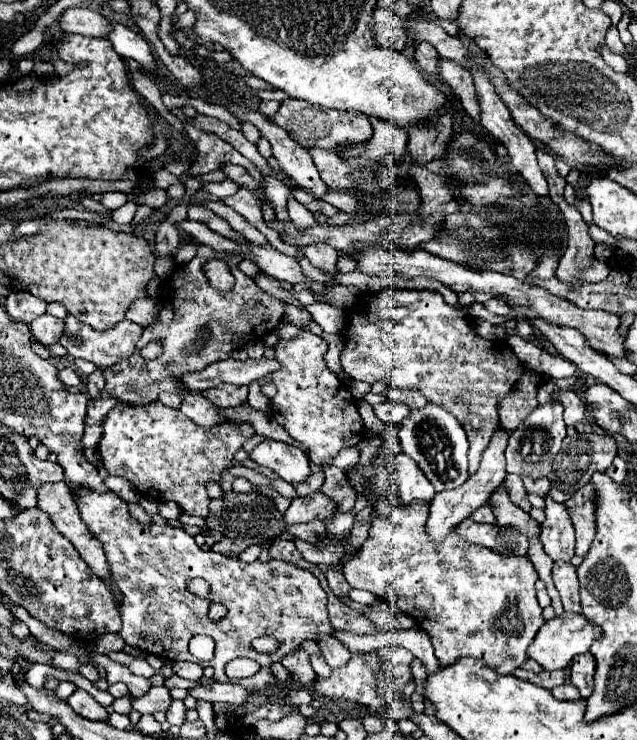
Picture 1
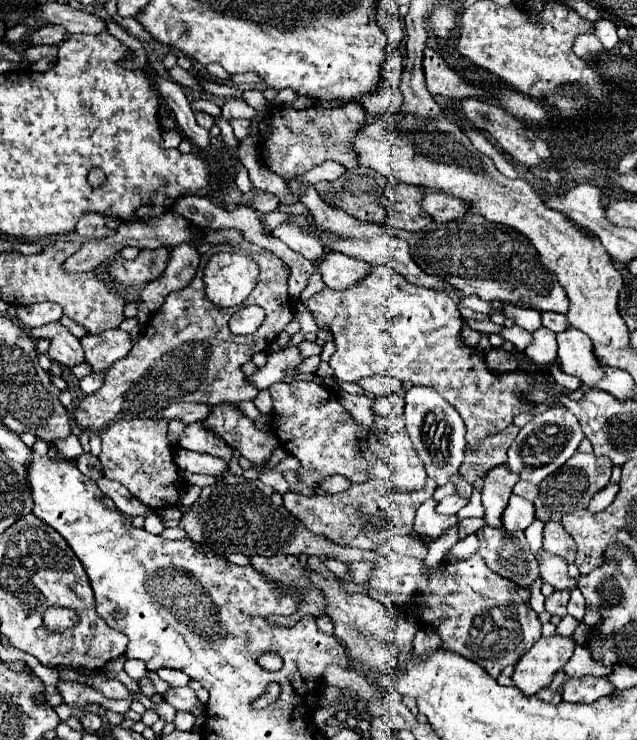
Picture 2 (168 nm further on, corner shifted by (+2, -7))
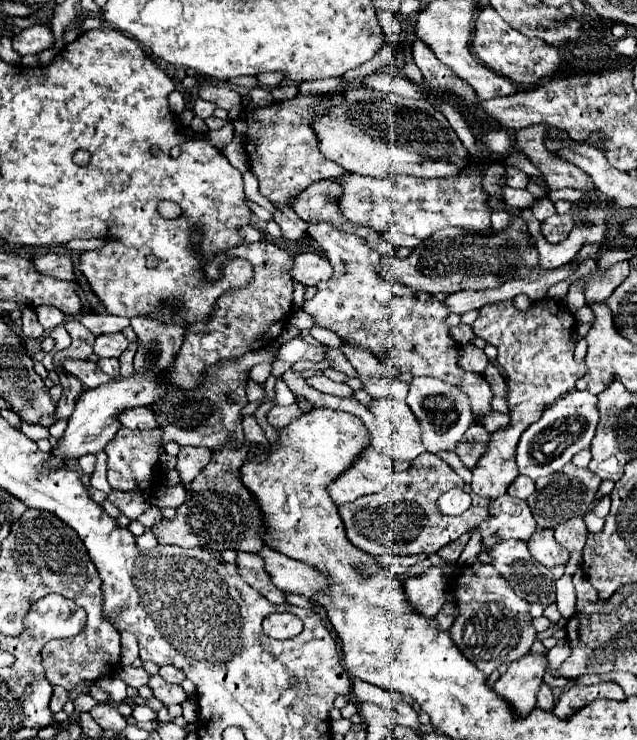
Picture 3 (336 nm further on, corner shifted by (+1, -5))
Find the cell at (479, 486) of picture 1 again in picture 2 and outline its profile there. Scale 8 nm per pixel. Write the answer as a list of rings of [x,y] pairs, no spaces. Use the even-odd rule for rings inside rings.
[[[455,493],[455,495],[445,497],[443,501],[439,501],[437,513],[441,513],[441,515],[455,515],[455,513],[459,513],[459,509],[463,509],[467,503],[469,503],[469,499],[465,499],[465,497],[461,497],[461,495]]]

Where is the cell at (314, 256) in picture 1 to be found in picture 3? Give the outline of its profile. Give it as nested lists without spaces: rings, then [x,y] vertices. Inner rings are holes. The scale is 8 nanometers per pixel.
[[[282,205],[274,211],[274,221],[280,225],[284,239],[292,239],[292,241],[300,241],[306,231],[308,231],[308,223],[298,219],[298,215],[294,213],[294,209],[290,205]]]

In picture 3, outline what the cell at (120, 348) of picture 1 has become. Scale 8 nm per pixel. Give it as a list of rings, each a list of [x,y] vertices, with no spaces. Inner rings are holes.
[[[110,333],[110,335],[96,337],[94,353],[98,357],[120,357],[126,347],[128,347],[128,341],[122,333]]]

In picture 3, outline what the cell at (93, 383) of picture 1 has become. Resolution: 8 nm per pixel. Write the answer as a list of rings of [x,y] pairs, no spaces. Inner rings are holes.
[[[100,359],[98,365],[100,365],[100,369],[102,369],[106,375],[110,375],[110,377],[116,377],[116,375],[120,373],[120,361],[118,361],[118,359]]]

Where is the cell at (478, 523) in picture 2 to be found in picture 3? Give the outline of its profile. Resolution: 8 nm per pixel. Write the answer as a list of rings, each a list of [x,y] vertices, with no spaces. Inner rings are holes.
[[[470,533],[462,535],[460,539],[456,539],[454,543],[450,543],[448,547],[444,547],[438,555],[440,555],[442,559],[446,559],[446,561],[458,561],[458,557],[460,557],[460,553],[464,551],[464,547],[466,547],[466,543],[468,543],[468,539],[470,539]]]

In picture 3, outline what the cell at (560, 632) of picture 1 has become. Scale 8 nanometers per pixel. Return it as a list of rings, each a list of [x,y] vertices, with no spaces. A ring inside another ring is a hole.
[[[528,653],[508,665],[508,671],[492,685],[494,693],[512,703],[514,715],[526,717],[536,707],[536,693],[542,685],[546,657]]]

